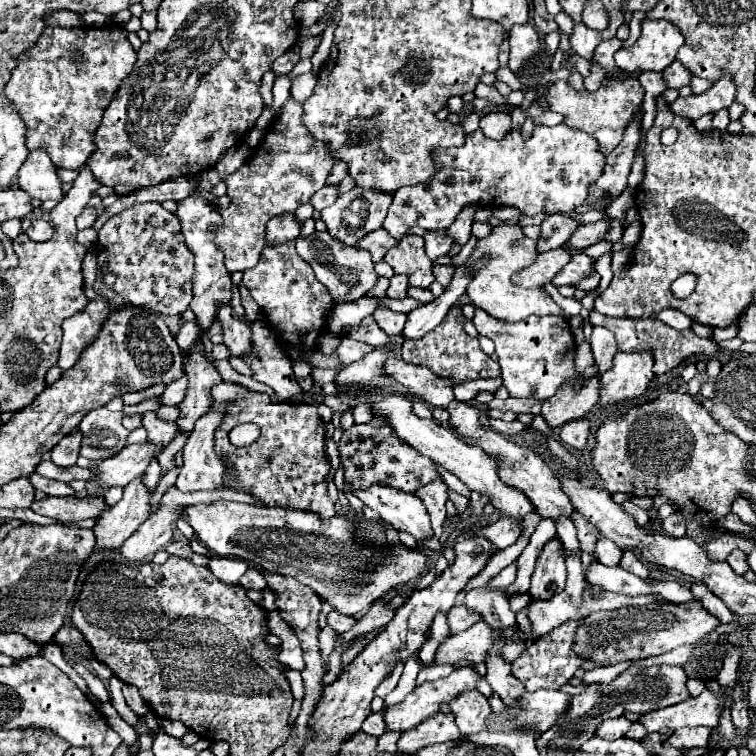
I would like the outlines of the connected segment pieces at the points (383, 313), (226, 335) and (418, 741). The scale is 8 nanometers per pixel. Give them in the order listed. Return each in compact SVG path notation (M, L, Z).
M377 307L373 311L373 319L377 321L377 325L391 337L397 337L403 333L403 327L405 327L405 321L407 321L407 315L405 313L395 313L387 307Z
M221 305L215 321L223 327L223 343L231 349L231 355L241 357L243 353L247 353L251 349L251 343L249 343L251 329L235 313L235 309L231 305Z
M437 713L435 717L421 721L415 729L403 731L397 747L403 755L411 755L425 745L445 743L445 741L453 741L459 737L461 737L461 731L455 725L455 715L453 713Z

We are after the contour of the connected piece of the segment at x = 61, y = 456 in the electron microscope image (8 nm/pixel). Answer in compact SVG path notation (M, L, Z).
M73 431L65 435L53 449L51 449L51 459L59 467L69 467L77 463L79 457L79 445L81 445L81 433Z

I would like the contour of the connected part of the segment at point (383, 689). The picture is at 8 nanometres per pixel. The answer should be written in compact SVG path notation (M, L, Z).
M398 663L397 667L393 670L393 673L383 680L380 685L375 690L375 695L385 698L389 693L391 693L397 686L398 681L403 673L404 664Z

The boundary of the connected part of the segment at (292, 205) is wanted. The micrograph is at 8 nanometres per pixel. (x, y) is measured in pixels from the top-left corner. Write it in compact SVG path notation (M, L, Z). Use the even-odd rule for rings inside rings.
M293 97L287 99L287 103L281 107L279 115L271 121L267 127L267 133L259 147L253 151L249 161L243 163L241 169L237 169L233 175L227 177L227 195L231 197L231 205L221 211L223 225L215 225L213 235L219 245L219 249L225 253L225 267L229 273L235 271L245 271L253 265L257 265L259 255L263 251L263 241L265 241L265 225L271 217L281 215L281 213L293 213L299 205L309 203L313 193L317 193L325 183L331 173L331 167L335 163L335 157L325 141L317 141L307 127L303 125L303 103L295 101Z

